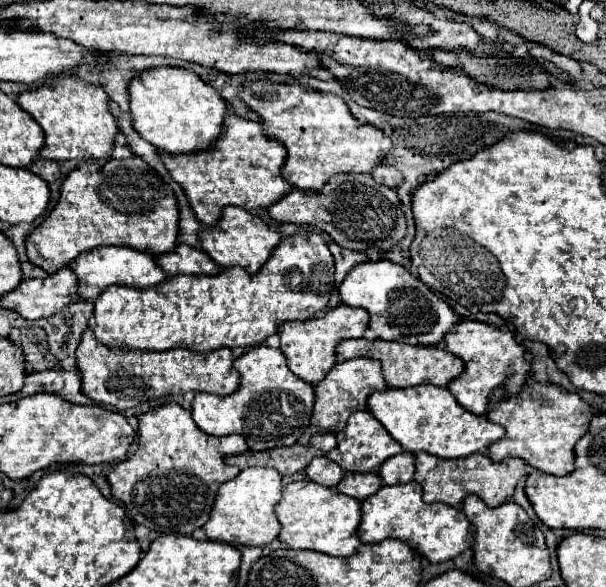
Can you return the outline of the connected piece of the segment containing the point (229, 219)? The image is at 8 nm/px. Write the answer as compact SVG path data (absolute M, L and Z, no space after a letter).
M225 207L221 209L221 219L213 227L203 227L199 231L199 241L203 251L221 267L243 267L249 273L257 273L267 259L271 257L273 249L281 241L281 233L267 229L267 225L259 219L247 213L241 207Z

